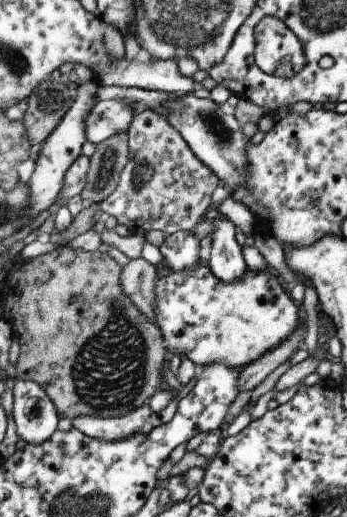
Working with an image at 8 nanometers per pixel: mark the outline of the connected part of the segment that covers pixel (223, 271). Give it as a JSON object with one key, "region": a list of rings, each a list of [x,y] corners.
{"region":[[[227,218],[211,219],[211,243],[207,251],[211,271],[223,282],[236,282],[247,269],[235,242],[235,225]]]}

